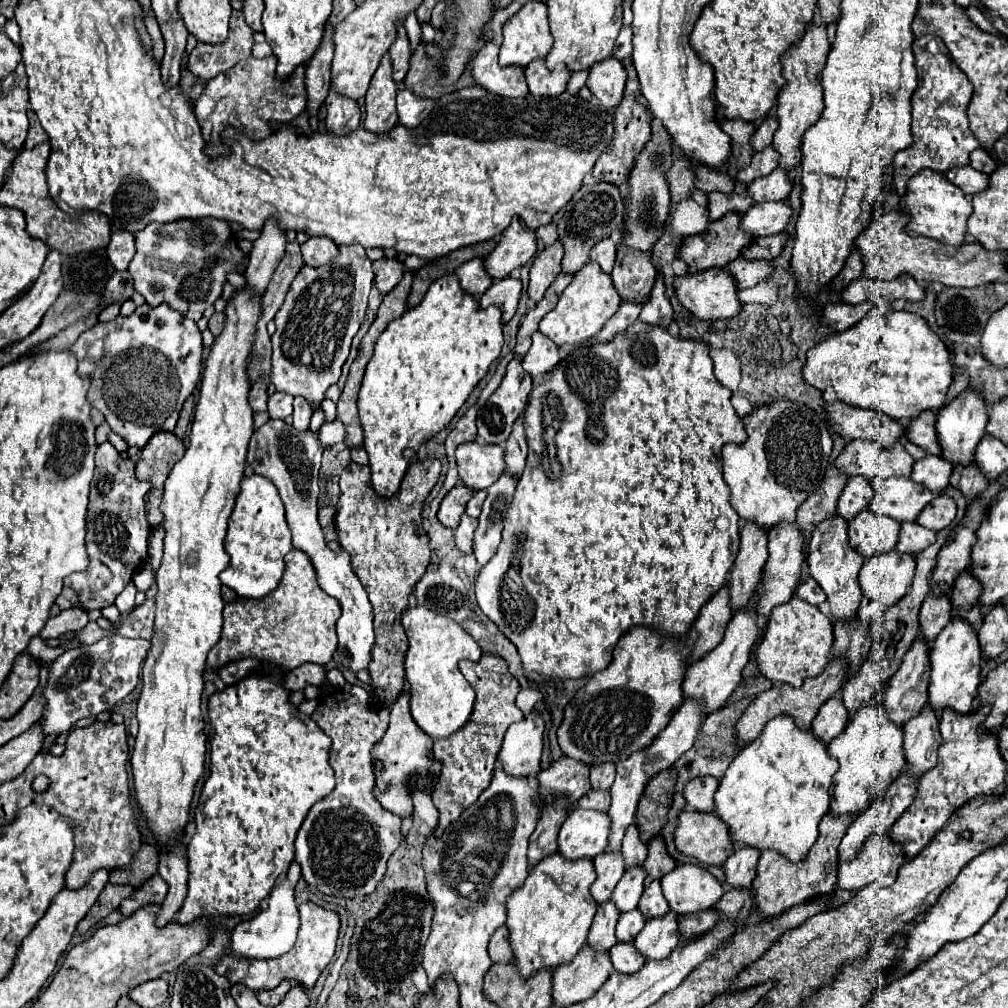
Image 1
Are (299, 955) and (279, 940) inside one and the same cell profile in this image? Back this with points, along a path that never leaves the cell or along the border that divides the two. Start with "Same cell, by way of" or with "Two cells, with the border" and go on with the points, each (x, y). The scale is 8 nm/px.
Two cells, with the border (232, 954), (239, 957), (248, 957), (249, 959), (272, 959), (288, 953), (294, 947), (300, 929), (298, 906)

